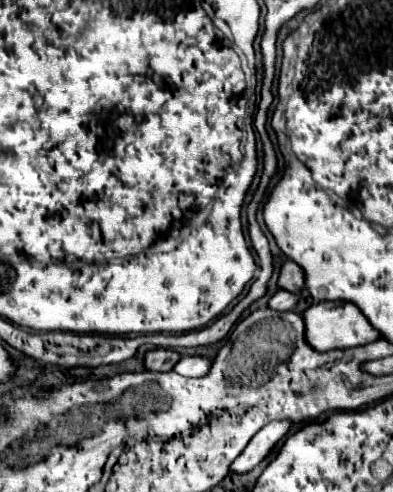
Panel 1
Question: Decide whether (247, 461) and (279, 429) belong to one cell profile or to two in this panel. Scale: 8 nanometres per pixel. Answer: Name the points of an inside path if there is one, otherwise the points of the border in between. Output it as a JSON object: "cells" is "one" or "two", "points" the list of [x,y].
{"cells":"one","points":[[249,463],[263,437]]}

